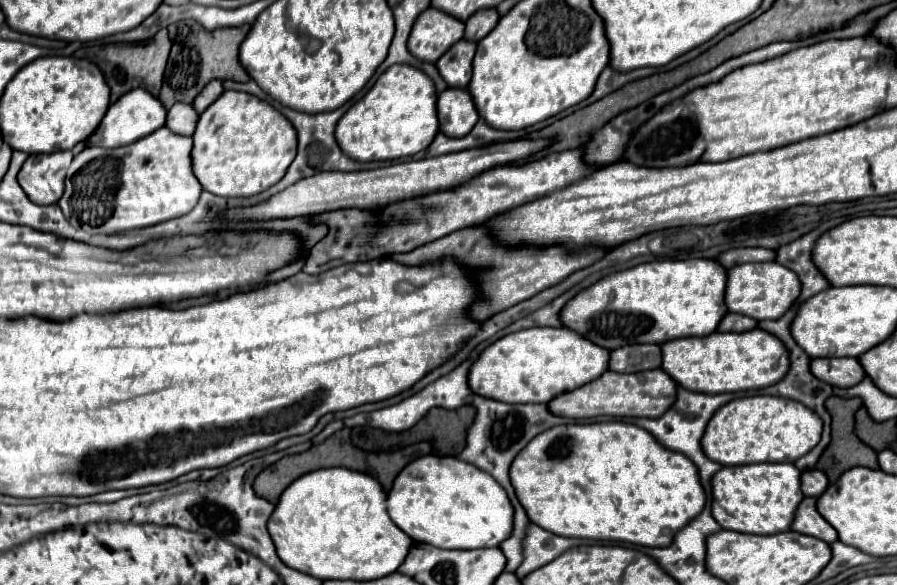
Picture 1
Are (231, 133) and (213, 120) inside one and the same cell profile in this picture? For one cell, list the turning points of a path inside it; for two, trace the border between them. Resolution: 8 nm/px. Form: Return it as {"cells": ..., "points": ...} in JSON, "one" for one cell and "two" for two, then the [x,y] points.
{"cells":"one","points":[[227,119]]}

